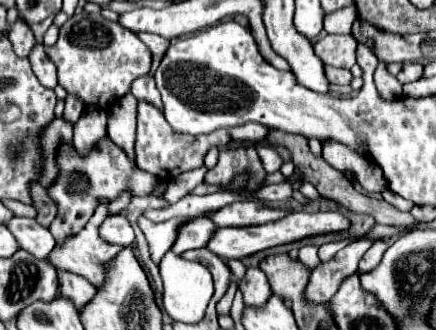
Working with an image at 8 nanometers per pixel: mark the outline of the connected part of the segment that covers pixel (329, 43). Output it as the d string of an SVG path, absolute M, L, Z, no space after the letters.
M327 34L313 46L321 62L325 66L335 68L351 68L355 64L355 48L357 40L353 36L335 36L335 34Z

